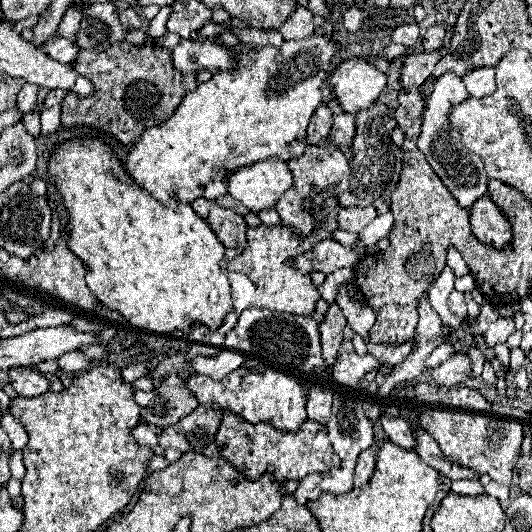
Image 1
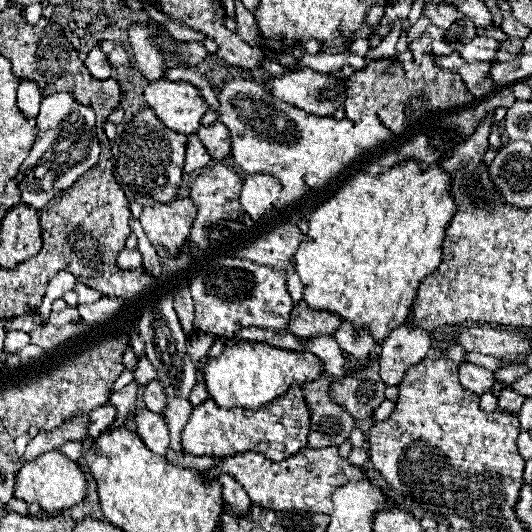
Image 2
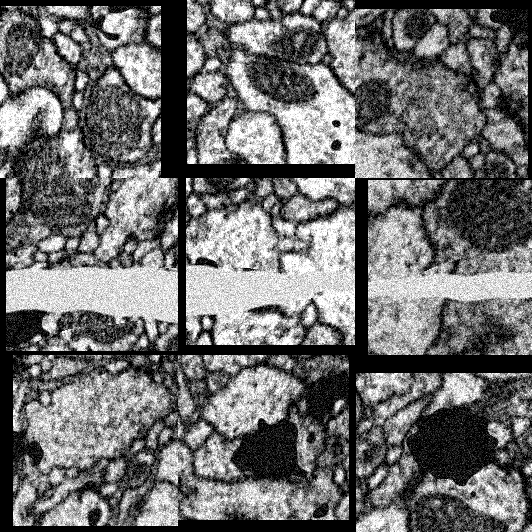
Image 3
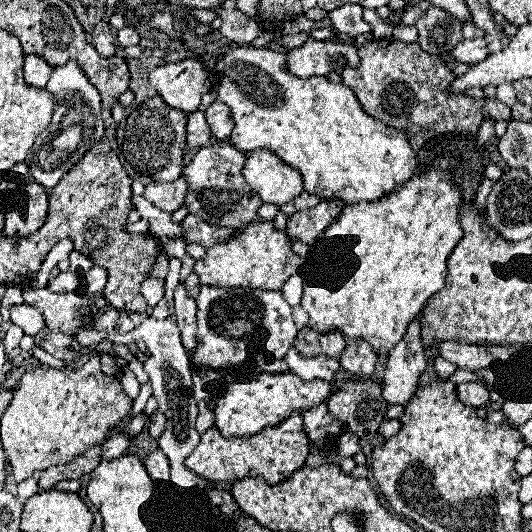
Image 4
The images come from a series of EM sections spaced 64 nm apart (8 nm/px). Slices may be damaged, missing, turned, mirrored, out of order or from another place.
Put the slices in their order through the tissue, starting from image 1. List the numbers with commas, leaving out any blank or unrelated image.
1, 4, 2, 3

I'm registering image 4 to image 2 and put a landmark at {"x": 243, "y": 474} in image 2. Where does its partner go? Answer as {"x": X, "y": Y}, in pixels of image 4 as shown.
{"x": 241, "y": 497}

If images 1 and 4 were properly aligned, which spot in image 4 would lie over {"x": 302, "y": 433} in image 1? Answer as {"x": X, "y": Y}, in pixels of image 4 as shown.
{"x": 224, "y": 439}

